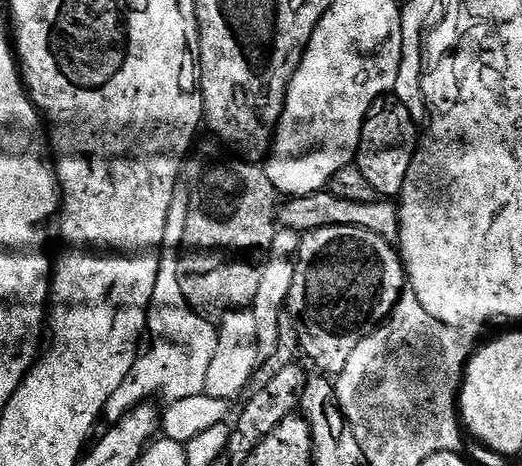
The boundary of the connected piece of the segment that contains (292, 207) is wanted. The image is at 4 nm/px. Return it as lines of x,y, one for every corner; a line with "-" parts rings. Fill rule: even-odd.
325,188
307,194
301,198
288,198
279,207
278,222
283,229
294,230
303,236
318,228
331,226
353,226
366,228
366,232
374,232
374,236
382,236
393,244
400,241
400,208
395,201
377,200
374,202
359,202
358,200
342,200
342,196
334,196

